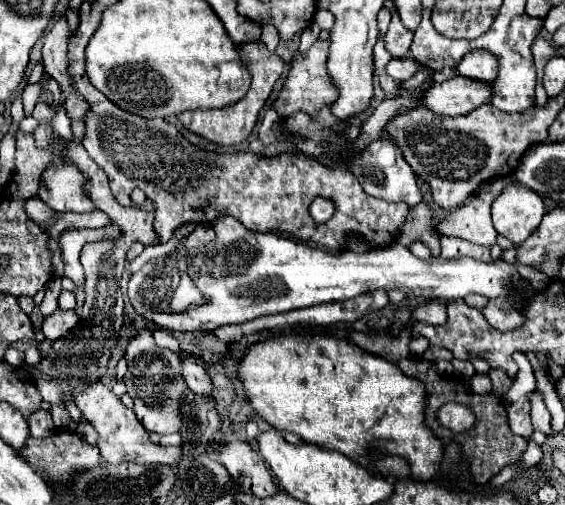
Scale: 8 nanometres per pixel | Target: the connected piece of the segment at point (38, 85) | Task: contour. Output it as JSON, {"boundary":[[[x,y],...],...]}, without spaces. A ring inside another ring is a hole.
{"boundary":[[[43,78],[41,82],[35,82],[35,84],[27,84],[23,91],[23,106],[25,117],[31,116],[33,112],[33,108],[35,108],[35,102],[37,102],[37,98],[39,98],[39,94],[41,94],[41,88],[43,88],[43,84],[45,84],[47,80]]]}

